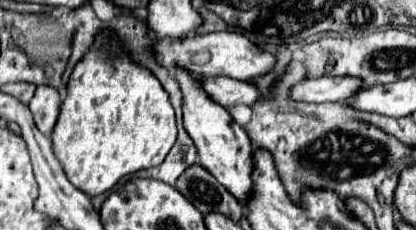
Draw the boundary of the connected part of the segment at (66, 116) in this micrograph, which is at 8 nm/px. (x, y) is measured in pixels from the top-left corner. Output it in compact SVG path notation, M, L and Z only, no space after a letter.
M95 43L95 47L85 55L83 61L75 65L71 73L67 97L61 105L61 113L51 135L53 153L57 155L69 181L89 197L101 195L109 191L121 177L161 165L161 161L171 151L175 139L177 139L175 111L161 83L145 67L131 63L131 59L125 55L109 59L107 47Z

